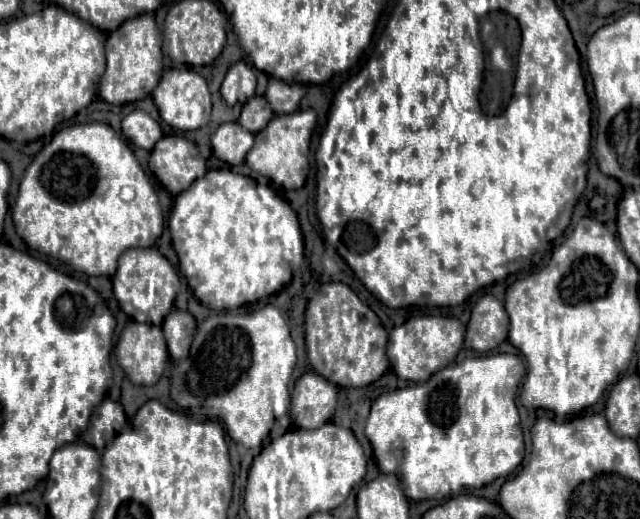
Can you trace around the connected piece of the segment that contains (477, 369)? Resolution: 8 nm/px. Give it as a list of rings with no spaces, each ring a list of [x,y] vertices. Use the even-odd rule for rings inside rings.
[[[497,353],[471,357],[437,371],[429,381],[381,395],[371,405],[365,435],[381,473],[397,473],[401,489],[411,501],[447,499],[461,489],[483,487],[497,477],[511,475],[523,461],[525,445],[515,399],[525,376],[525,365],[517,355]]]

